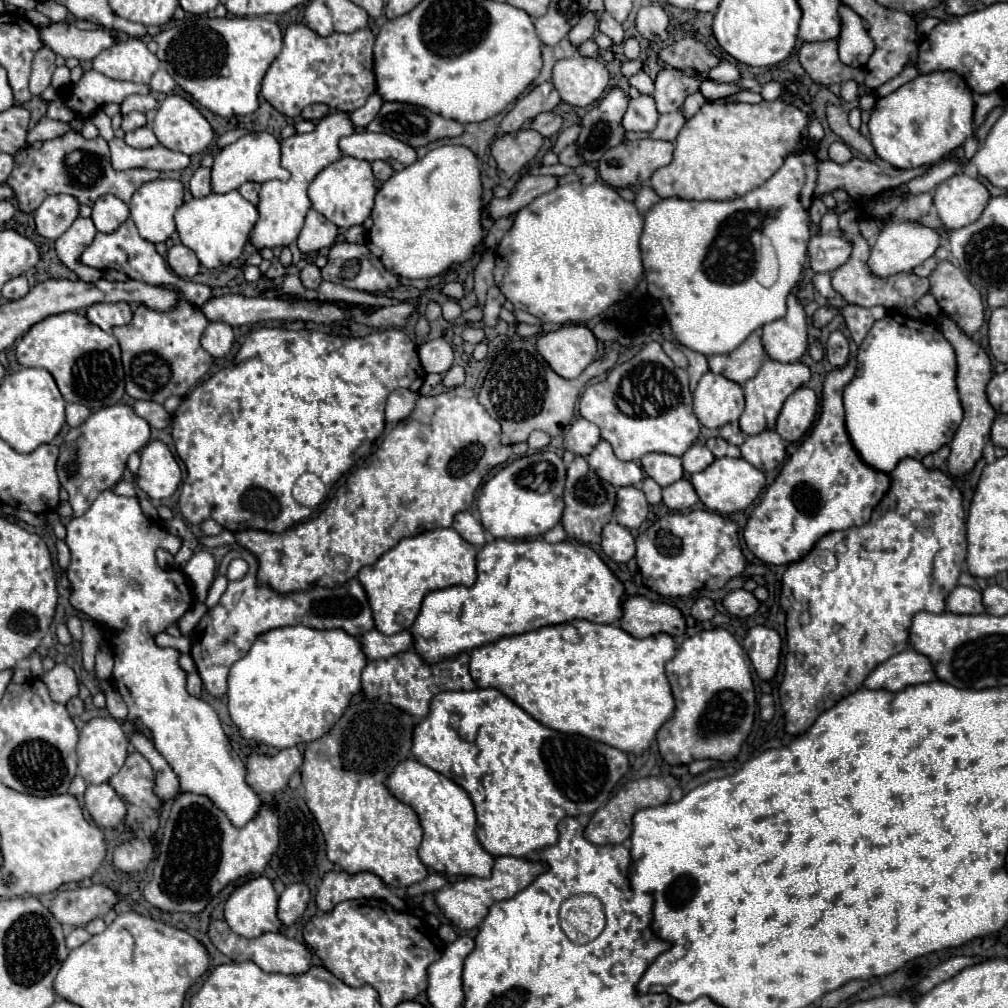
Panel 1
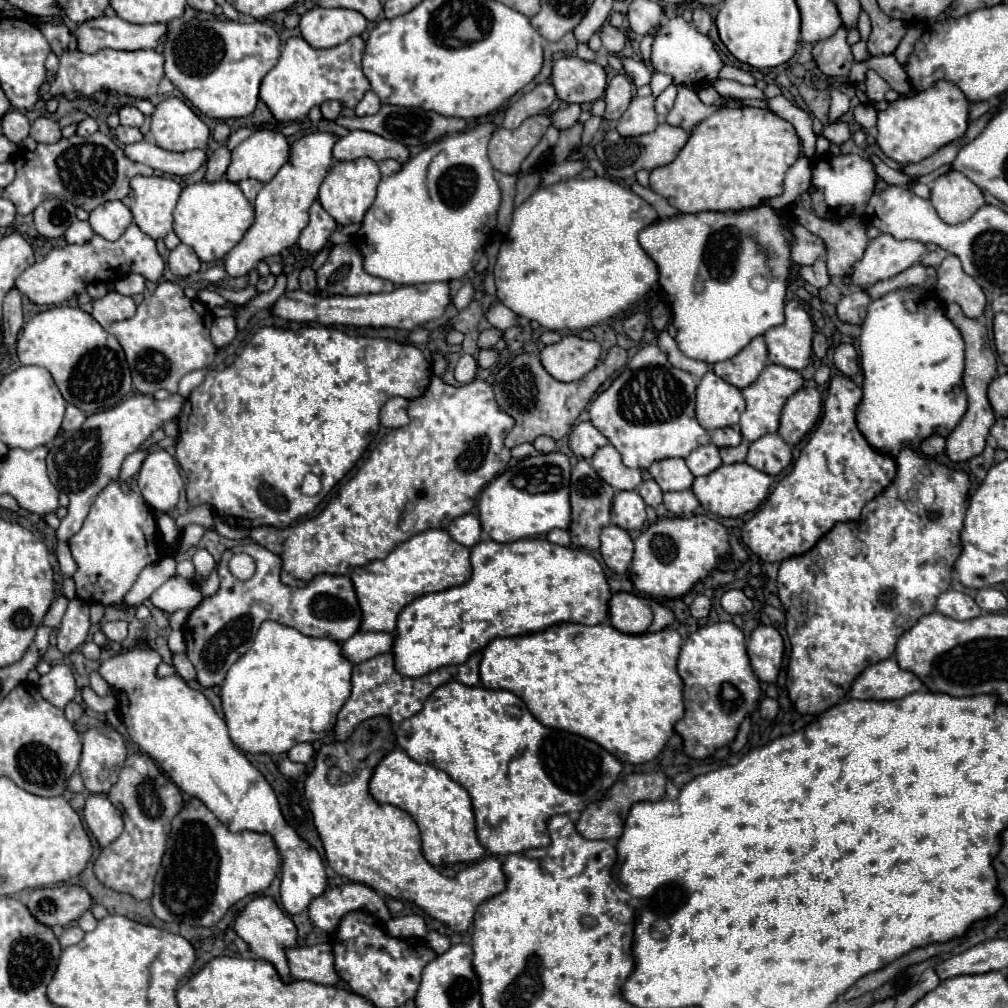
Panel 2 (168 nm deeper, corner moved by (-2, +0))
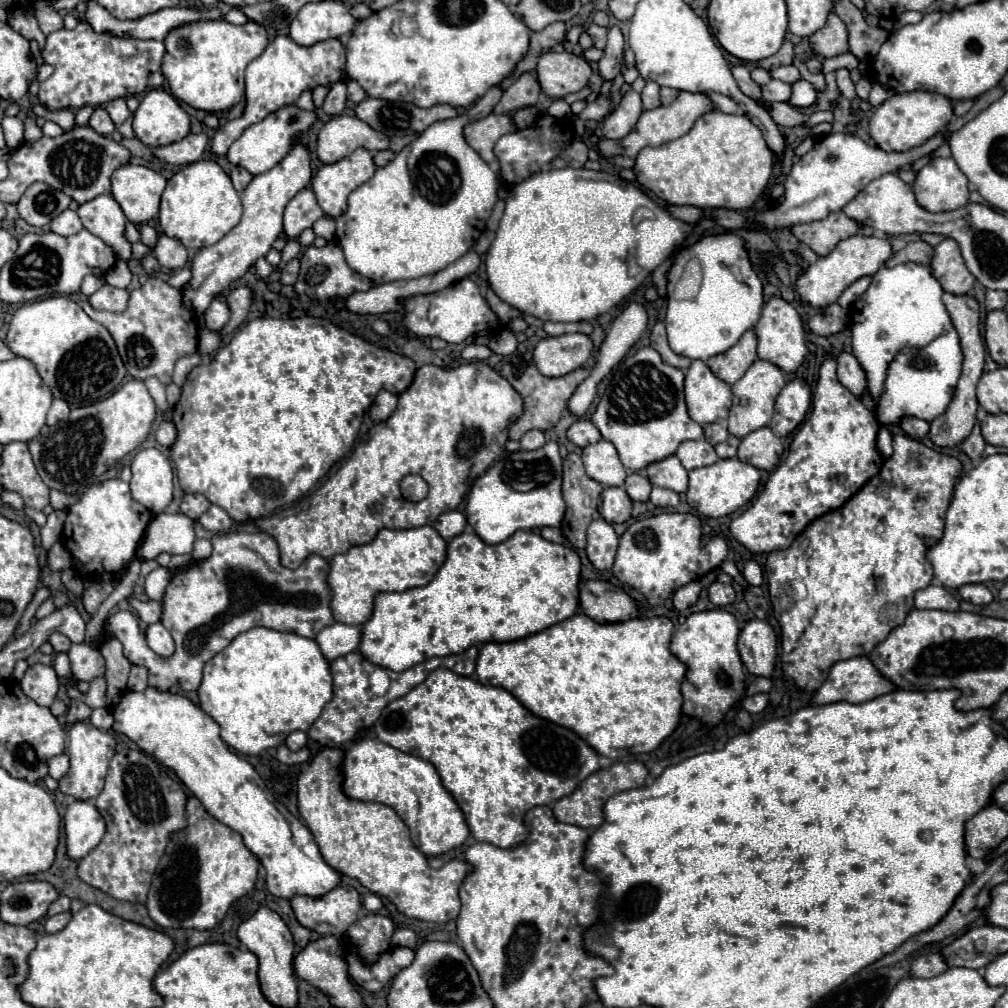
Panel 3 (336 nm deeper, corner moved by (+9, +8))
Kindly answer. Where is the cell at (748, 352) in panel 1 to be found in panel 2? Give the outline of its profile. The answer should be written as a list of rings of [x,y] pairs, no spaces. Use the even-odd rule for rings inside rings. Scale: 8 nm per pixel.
[[[757,336],[755,340],[751,340],[749,346],[745,346],[731,360],[717,362],[713,366],[713,372],[719,378],[727,380],[729,384],[733,384],[737,388],[745,388],[757,380],[757,376],[761,374],[765,364],[767,364],[765,340],[763,340],[763,336]]]

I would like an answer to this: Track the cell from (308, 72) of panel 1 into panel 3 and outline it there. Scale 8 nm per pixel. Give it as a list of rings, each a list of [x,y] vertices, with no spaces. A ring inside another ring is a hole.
[[[276,36],[268,48],[248,64],[246,68],[246,110],[244,116],[220,126],[212,140],[210,152],[216,156],[226,156],[230,144],[242,134],[244,128],[256,124],[276,112],[282,106],[294,104],[294,100],[304,90],[314,90],[316,86],[330,86],[334,82],[344,80],[344,64],[346,64],[346,46],[338,38],[330,38],[324,42],[316,42],[312,46],[300,46],[290,36]]]

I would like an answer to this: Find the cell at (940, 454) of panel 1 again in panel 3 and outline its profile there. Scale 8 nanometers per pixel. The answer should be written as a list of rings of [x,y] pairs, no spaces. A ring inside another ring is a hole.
[[[904,418],[904,420],[900,422],[900,428],[902,428],[908,436],[912,436],[912,438],[916,438],[916,440],[922,440],[924,436],[928,436],[930,424],[928,424],[926,420],[918,420],[918,418]]]

